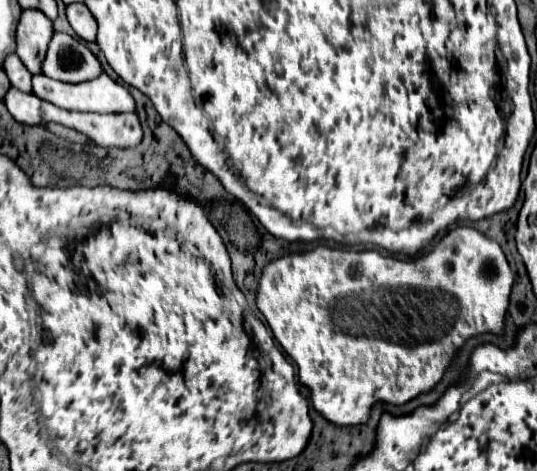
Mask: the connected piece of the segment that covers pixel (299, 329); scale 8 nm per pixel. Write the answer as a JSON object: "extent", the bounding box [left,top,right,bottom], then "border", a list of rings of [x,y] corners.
{"extent":[257,227,513,425],"border":[[[457,227],[449,235],[441,239],[441,243],[427,255],[403,261],[389,255],[381,255],[379,251],[351,251],[351,249],[331,249],[331,247],[315,247],[313,251],[299,253],[299,255],[287,255],[281,259],[271,261],[261,275],[259,291],[257,291],[257,307],[265,315],[269,327],[273,329],[275,339],[283,345],[283,349],[289,353],[289,357],[299,367],[299,379],[303,385],[311,389],[311,401],[313,407],[325,415],[327,421],[335,425],[357,425],[365,423],[369,417],[369,409],[375,401],[387,401],[395,405],[403,405],[415,395],[433,389],[433,385],[441,379],[445,367],[449,365],[455,351],[473,335],[479,333],[503,333],[503,317],[509,303],[509,293],[513,285],[513,273],[505,259],[505,253],[501,247],[481,235],[479,231],[471,227]]]}

